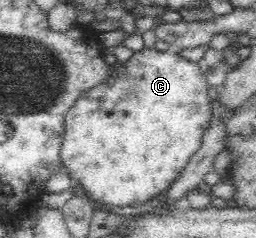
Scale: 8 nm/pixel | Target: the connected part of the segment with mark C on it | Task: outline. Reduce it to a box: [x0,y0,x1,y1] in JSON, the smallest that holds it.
[60,46,212,206]

